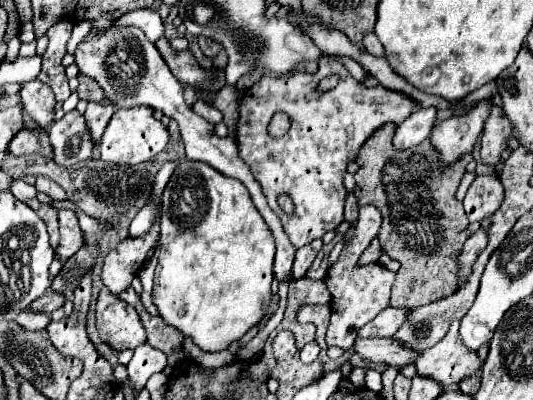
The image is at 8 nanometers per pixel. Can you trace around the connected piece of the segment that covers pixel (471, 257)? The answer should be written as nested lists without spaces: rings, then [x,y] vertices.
[[[482,227],[468,239],[468,243],[464,243],[464,251],[460,253],[460,285],[464,285],[464,277],[468,277],[468,271],[472,271],[472,263],[486,249],[486,243],[488,231]]]

